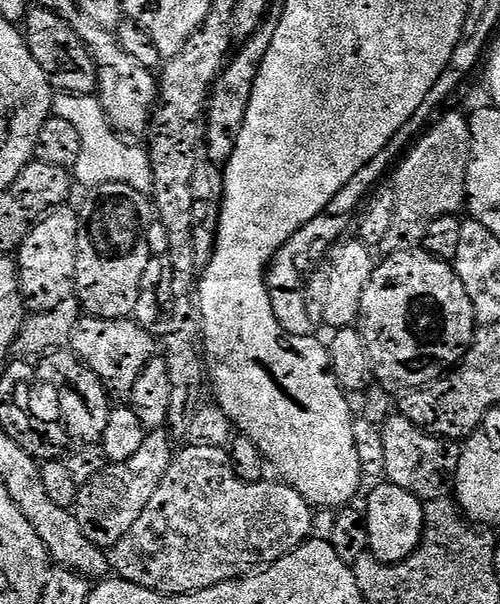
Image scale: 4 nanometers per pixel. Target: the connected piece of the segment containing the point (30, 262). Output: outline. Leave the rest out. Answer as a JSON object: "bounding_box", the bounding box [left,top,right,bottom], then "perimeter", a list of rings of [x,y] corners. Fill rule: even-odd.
{"bounding_box":[16,207,79,313],"perimeter":[[[58,207],[45,214],[23,239],[16,251],[19,287],[25,300],[26,310],[33,313],[51,311],[63,303],[63,299],[74,296],[75,255],[79,235],[78,210]]]}

